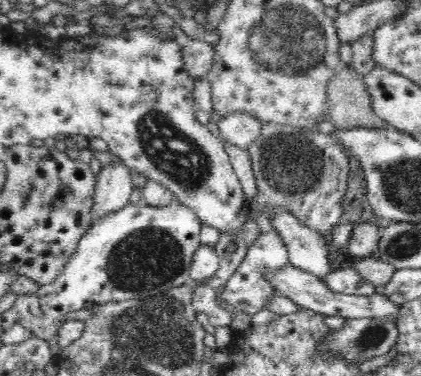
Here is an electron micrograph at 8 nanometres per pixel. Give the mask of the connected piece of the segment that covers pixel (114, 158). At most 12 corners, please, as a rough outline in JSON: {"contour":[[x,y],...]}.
{"contour":[[117,155],[98,173],[93,221],[130,202],[134,171]]}

